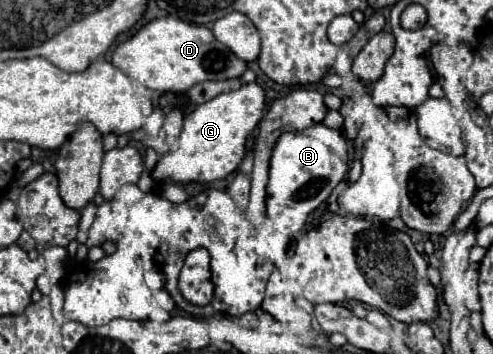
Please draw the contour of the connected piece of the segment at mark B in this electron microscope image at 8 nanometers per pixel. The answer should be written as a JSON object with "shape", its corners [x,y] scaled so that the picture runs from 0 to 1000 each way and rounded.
{"shape":[[[639,350],[619,367],[570,379],[550,441],[542,520],[542,621],[574,655],[602,661],[623,610],[647,588],[675,531],[700,503],[708,463],[708,407],[692,367],[671,367],[659,350]]]}

